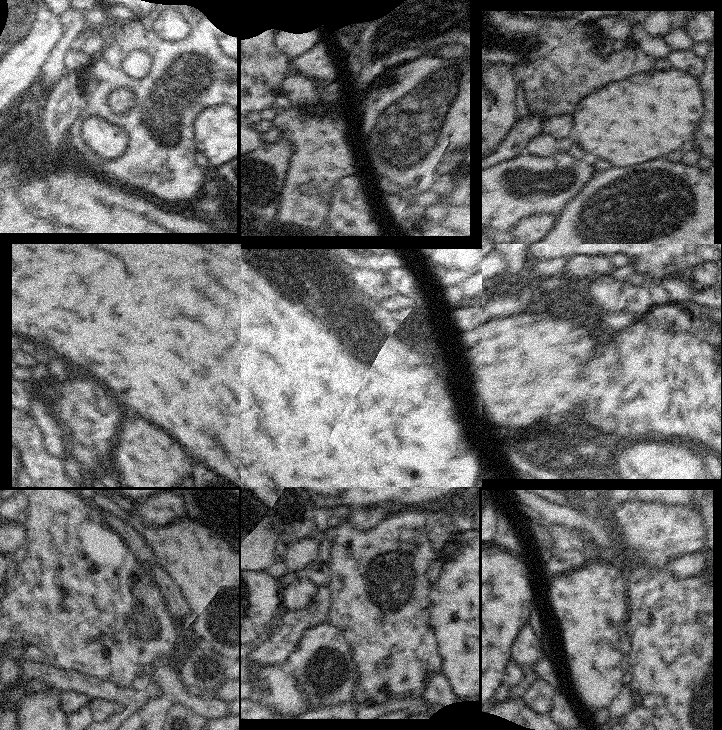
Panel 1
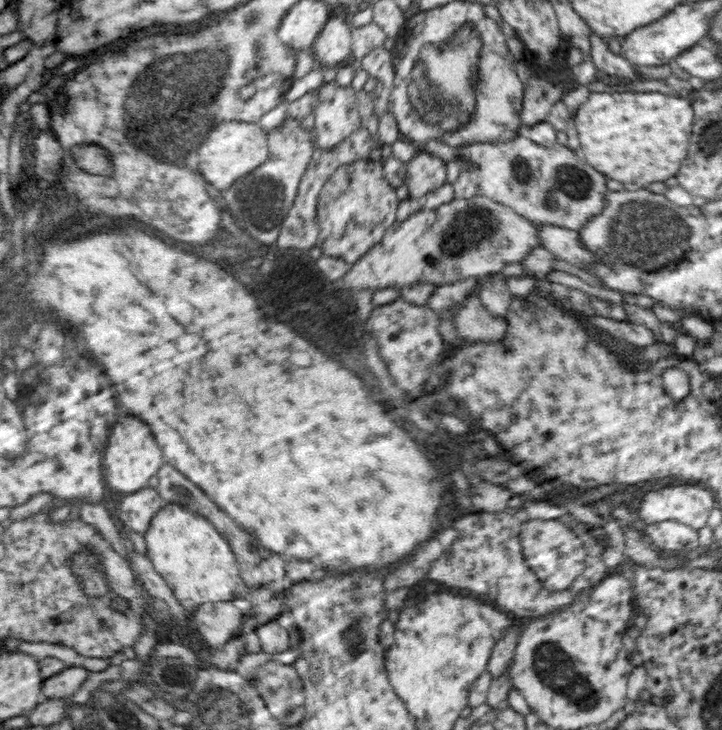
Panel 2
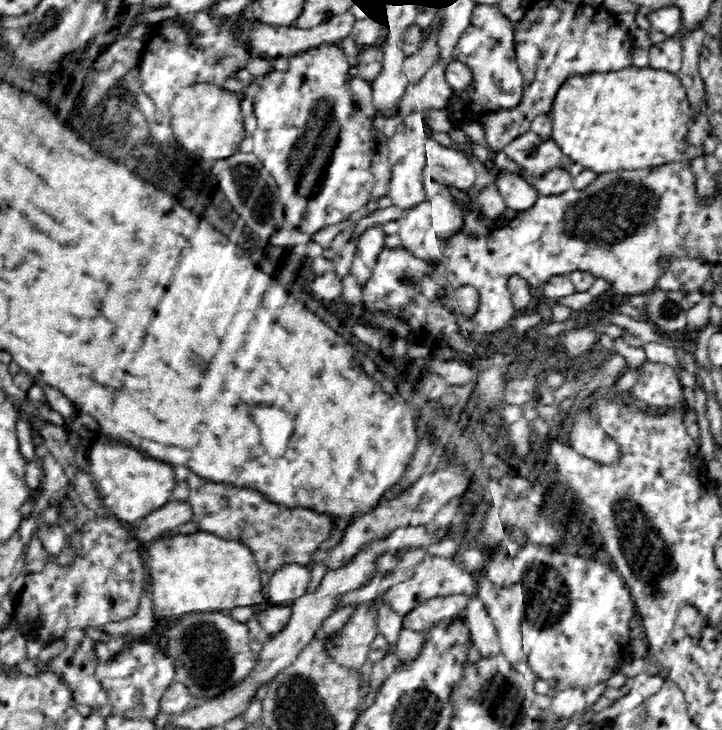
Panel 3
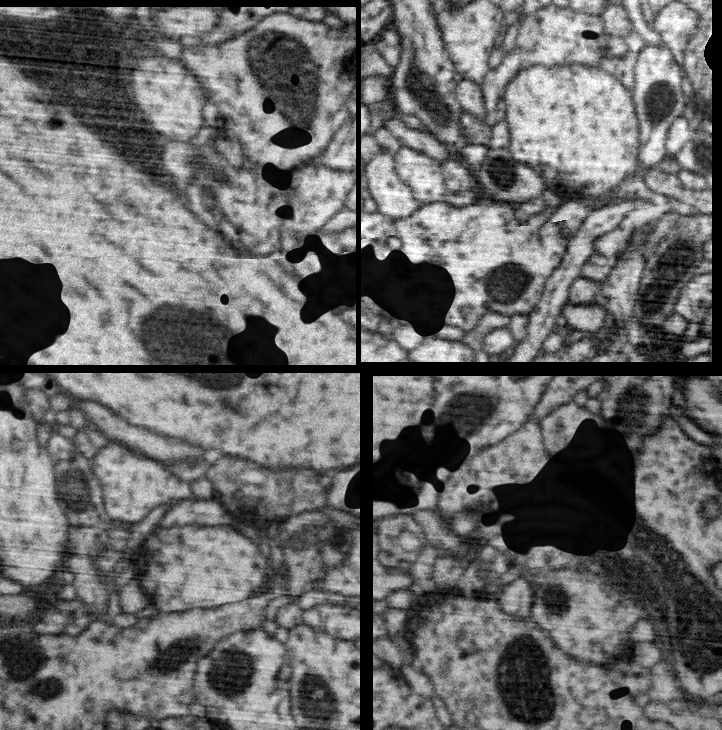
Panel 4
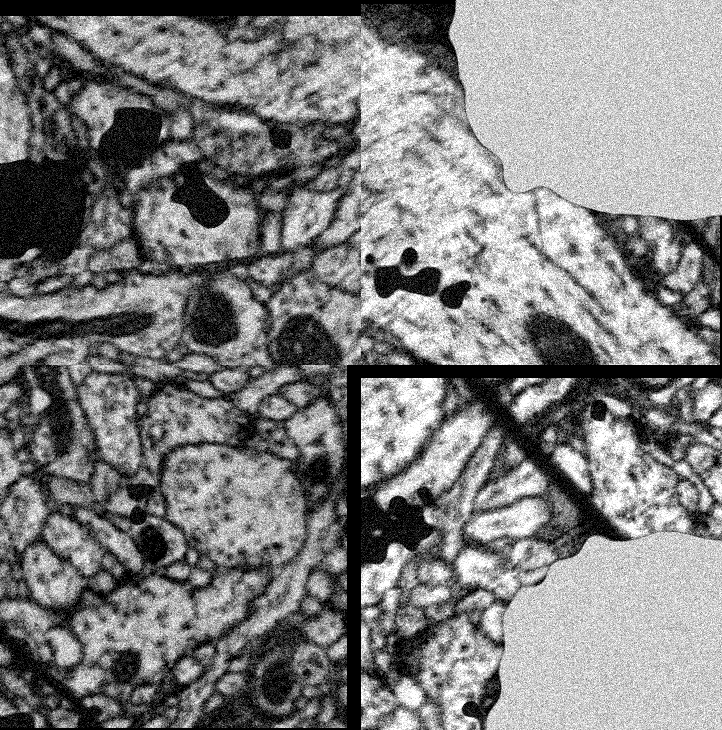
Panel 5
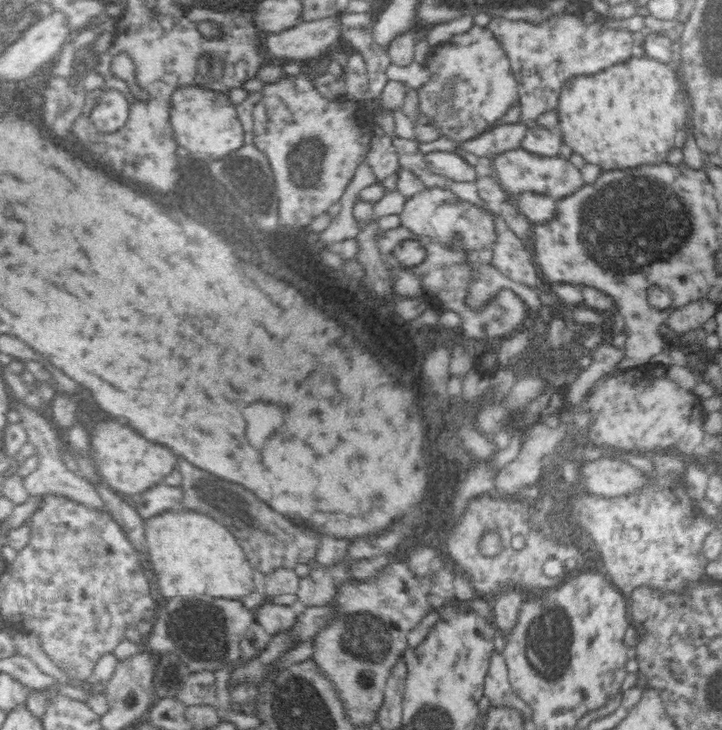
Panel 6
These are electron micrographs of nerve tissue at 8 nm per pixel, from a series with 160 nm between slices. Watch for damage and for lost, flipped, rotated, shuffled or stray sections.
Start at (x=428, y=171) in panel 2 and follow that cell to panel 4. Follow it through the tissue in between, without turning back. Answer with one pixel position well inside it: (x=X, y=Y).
(x=422, y=174)

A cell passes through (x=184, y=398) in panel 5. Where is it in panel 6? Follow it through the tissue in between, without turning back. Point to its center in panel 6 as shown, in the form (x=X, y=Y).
(x=544, y=56)

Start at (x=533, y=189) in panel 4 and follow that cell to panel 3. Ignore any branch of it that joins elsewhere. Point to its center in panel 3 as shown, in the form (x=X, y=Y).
(x=536, y=158)

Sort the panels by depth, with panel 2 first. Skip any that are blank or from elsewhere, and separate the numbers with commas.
2, 1, 6, 3, 5, 4

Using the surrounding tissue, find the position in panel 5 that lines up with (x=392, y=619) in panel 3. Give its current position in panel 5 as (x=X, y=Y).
(x=406, y=629)

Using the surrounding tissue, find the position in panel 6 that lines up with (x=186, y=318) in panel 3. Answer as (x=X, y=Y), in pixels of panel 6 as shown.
(x=184, y=310)

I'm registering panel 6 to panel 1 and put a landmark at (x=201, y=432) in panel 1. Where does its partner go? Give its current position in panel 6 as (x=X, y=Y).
(x=188, y=432)

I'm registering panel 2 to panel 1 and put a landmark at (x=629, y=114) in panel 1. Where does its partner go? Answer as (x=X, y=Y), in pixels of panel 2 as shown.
(x=618, y=133)

